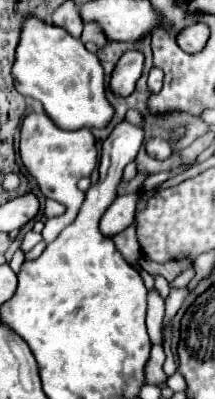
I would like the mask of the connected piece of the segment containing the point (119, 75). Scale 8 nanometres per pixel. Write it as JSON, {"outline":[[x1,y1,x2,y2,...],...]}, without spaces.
{"outline":[[129,50,117,62,109,80,109,88,117,96,129,96,135,90,135,82,139,80,141,72,143,72,143,56,135,50]]}

